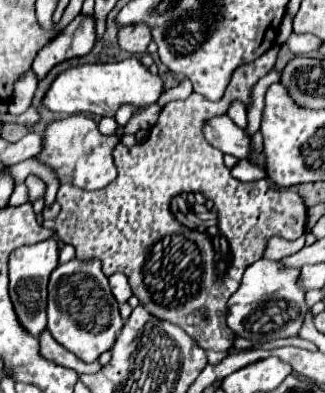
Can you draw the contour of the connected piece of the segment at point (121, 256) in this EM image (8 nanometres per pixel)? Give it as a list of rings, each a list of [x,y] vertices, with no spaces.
[[[279,46],[267,50],[255,62],[239,66],[219,102],[209,102],[205,96],[193,92],[187,100],[175,100],[163,106],[145,142],[133,148],[117,144],[113,150],[117,178],[107,184],[107,188],[87,192],[63,184],[57,192],[57,202],[61,204],[59,216],[43,222],[63,244],[75,246],[79,260],[101,260],[105,276],[123,272],[131,284],[133,296],[139,298],[147,312],[183,328],[205,352],[227,352],[231,348],[235,336],[225,324],[225,306],[235,288],[239,288],[245,268],[263,256],[267,240],[271,236],[295,240],[305,232],[307,208],[301,204],[297,192],[277,190],[267,178],[255,182],[235,180],[223,162],[223,152],[207,144],[201,134],[203,122],[211,116],[225,114],[233,100],[249,104],[253,84],[273,68],[277,52]]]

